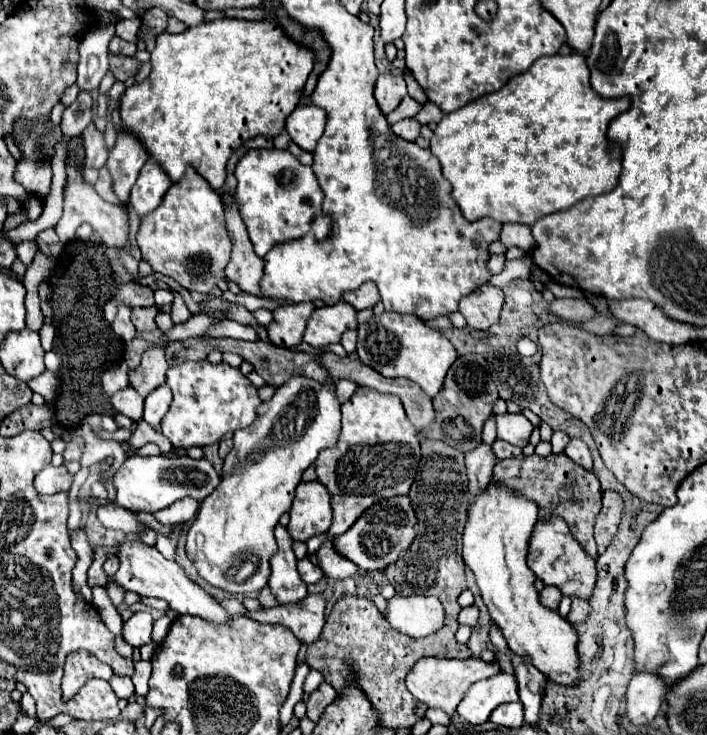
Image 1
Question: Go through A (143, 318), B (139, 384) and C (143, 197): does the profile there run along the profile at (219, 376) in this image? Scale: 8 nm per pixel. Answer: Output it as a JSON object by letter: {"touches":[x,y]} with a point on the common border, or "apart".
{"A":"apart","B":{"touches":[166,373]},"C":"apart"}

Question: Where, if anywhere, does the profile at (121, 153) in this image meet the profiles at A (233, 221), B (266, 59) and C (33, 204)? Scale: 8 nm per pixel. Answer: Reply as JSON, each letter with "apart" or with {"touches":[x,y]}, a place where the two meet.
{"A":"apart","B":{"touches":[139,140]},"C":"apart"}

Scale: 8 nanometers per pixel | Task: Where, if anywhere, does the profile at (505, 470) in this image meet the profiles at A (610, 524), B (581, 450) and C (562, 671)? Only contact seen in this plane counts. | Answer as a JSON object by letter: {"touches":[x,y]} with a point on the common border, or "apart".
{"A":{"touches":[593,523]},"B":{"touches":[575,462]},"C":{"touches":[519,492]}}

